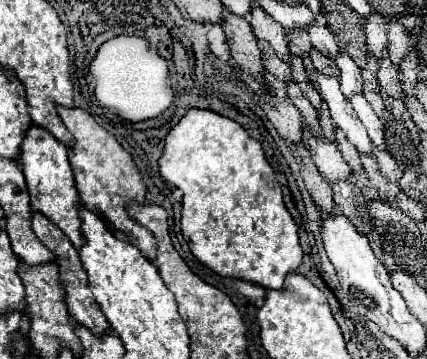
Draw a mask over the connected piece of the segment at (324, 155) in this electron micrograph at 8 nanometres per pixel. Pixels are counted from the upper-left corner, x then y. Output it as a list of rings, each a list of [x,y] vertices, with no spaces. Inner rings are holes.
[[[304,128],[302,144],[308,148],[314,164],[318,166],[320,174],[326,180],[334,180],[334,178],[346,180],[350,176],[350,168],[344,162],[342,154],[334,142],[326,142],[324,138],[314,138],[314,134],[310,134],[310,130]]]

